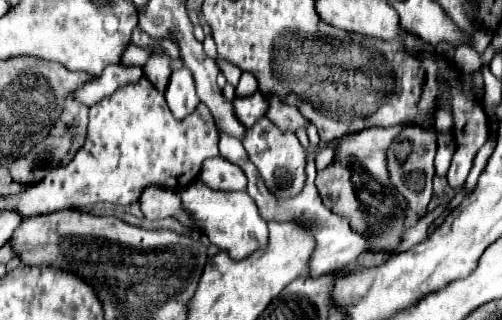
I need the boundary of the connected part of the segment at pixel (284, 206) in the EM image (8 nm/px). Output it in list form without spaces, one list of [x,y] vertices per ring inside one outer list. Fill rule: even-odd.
[[[220,133],[220,155],[224,159],[228,159],[230,163],[238,165],[246,177],[248,177],[248,195],[256,201],[260,213],[264,219],[268,221],[296,221],[300,223],[300,227],[308,227],[314,231],[314,239],[316,239],[316,245],[314,245],[314,251],[312,251],[312,259],[308,261],[308,275],[310,277],[320,277],[324,273],[332,273],[348,263],[352,263],[360,253],[368,251],[368,243],[350,229],[348,225],[348,219],[342,219],[338,215],[334,215],[332,211],[328,211],[328,207],[324,207],[322,199],[320,199],[320,193],[316,191],[316,183],[314,183],[314,177],[316,177],[316,166],[315,166],[315,151],[316,147],[309,145],[306,150],[306,183],[304,183],[304,189],[294,195],[294,197],[288,197],[288,199],[280,199],[276,195],[272,195],[272,191],[268,191],[266,183],[260,179],[258,171],[256,171],[256,165],[248,159],[242,143],[236,139],[236,137],[230,137],[230,135],[224,135]]]

